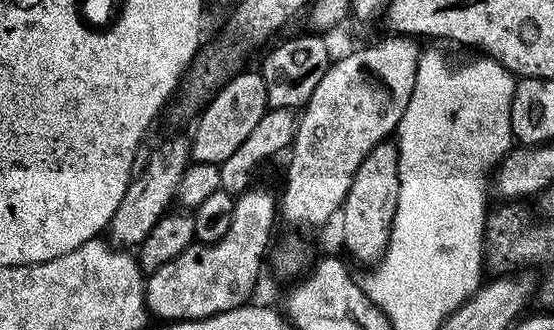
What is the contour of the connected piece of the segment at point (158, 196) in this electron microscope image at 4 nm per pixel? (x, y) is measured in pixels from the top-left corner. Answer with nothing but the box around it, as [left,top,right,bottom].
[108,137,191,248]

